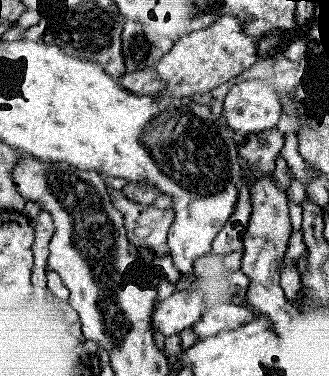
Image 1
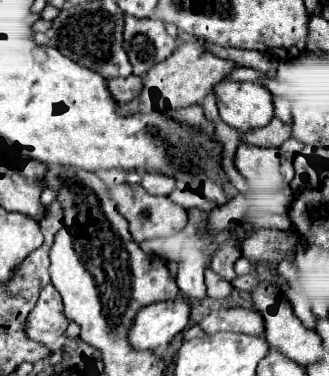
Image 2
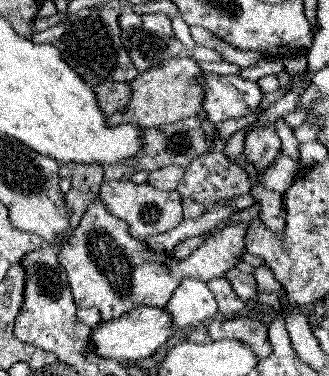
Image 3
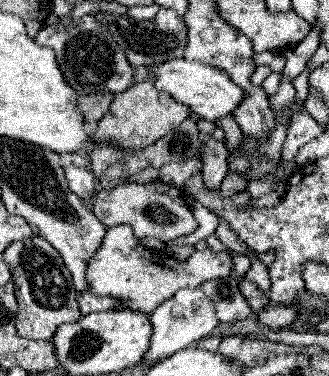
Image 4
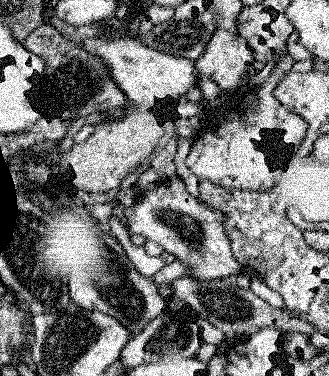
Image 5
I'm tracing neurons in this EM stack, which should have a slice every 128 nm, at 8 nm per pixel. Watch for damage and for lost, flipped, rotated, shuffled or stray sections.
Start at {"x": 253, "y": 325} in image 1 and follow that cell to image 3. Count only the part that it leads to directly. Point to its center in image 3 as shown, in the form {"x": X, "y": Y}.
{"x": 192, "y": 374}

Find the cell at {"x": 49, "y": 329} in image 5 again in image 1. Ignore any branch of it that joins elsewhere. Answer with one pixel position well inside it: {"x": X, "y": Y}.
{"x": 183, "y": 309}

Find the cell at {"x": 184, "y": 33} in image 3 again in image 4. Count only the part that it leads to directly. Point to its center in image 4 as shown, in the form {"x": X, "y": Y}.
{"x": 143, "y": 13}

